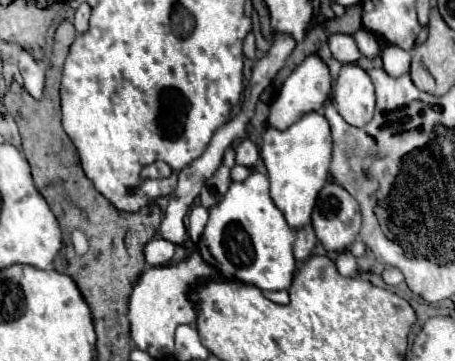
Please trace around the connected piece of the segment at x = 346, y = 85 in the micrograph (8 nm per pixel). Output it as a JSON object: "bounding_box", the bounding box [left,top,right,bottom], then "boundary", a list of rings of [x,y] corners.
{"bounding_box":[333,64,375,126],"boundary":[[[343,64],[333,86],[333,100],[339,114],[351,126],[365,126],[375,110],[373,82],[369,74],[357,64]]]}

